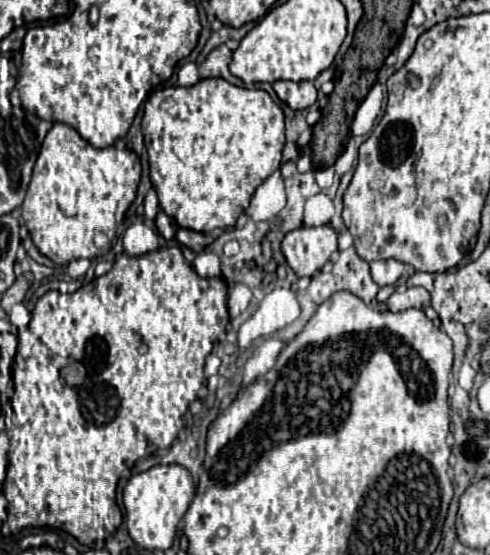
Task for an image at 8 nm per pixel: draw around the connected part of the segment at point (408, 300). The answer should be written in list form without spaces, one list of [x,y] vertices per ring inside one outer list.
[[[424,287],[398,289],[386,301],[386,307],[394,313],[400,313],[406,309],[426,309],[428,305],[430,305],[430,293]]]

